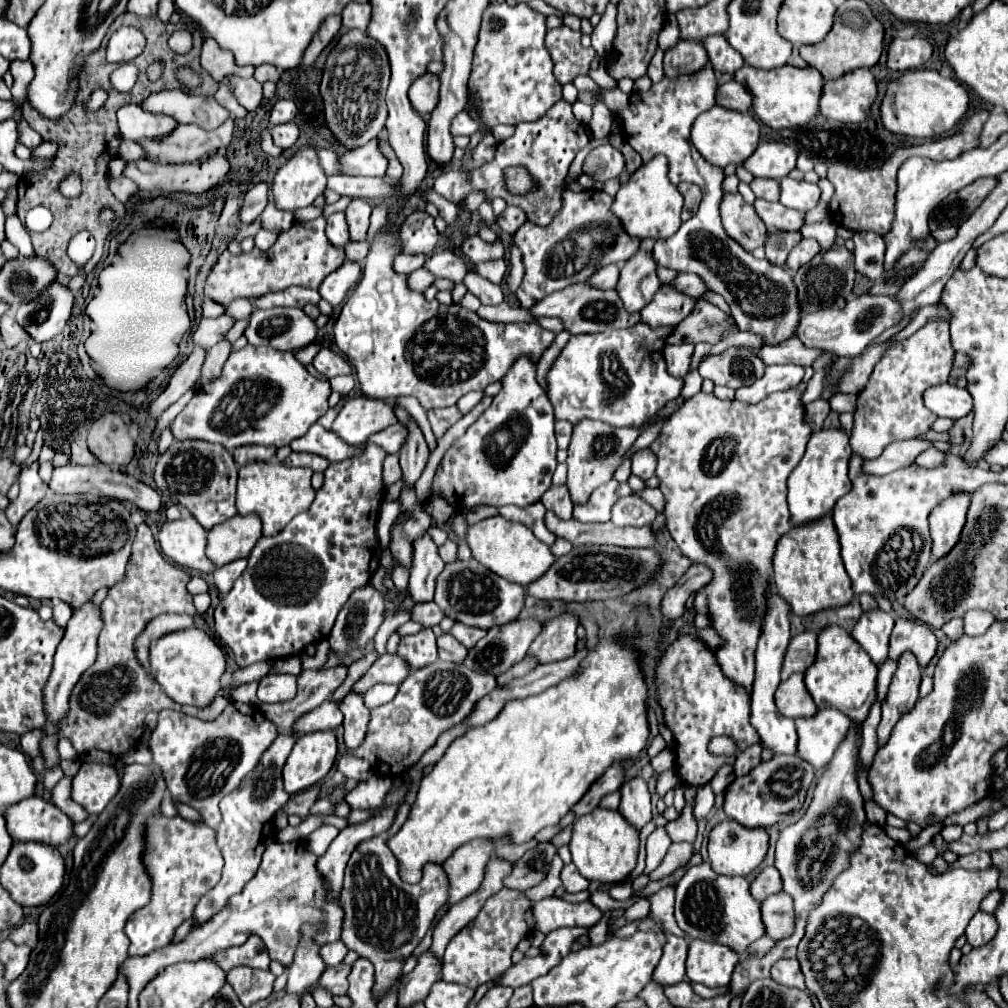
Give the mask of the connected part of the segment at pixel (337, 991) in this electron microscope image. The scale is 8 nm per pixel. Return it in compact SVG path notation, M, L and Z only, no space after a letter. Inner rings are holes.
M348 965L326 967L326 971L320 977L320 987L330 991L332 995L348 995L348 973Z

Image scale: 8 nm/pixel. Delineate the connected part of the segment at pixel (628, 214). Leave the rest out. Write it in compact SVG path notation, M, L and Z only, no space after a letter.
M654 157L652 161L644 163L626 185L618 189L618 195L612 203L612 213L620 219L624 231L636 239L670 239L680 227L680 209L682 209L682 195L670 183L666 175L666 157Z

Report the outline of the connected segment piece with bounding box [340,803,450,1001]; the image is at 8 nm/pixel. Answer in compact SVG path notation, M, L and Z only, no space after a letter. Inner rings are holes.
M402 803L390 831L358 845L348 861L340 895L340 903L346 913L342 925L342 941L350 951L356 951L360 957L366 957L374 963L376 983L372 993L376 1001L380 1001L390 989L400 983L404 961L420 945L436 911L448 901L450 885L446 871L440 865L426 863L422 871L422 881L416 885L404 883L400 877L400 863L388 849L386 841L398 833L398 829L408 819L408 813L410 805Z

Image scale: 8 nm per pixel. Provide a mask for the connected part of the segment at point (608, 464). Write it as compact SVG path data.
M584 419L584 423L574 425L572 443L568 447L568 491L574 505L588 503L592 491L614 477L614 471L622 465L624 455L630 451L634 441L642 431L634 431L632 427L612 427L604 423L594 423Z

